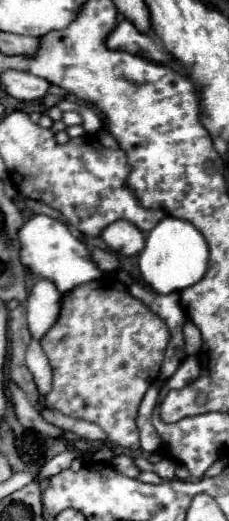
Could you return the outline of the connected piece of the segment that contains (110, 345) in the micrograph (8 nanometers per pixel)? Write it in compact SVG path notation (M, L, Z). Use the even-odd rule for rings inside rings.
M102 277L102 279L96 279L96 281L90 281L90 283L84 283L80 287L74 287L70 293L66 293L62 297L62 311L60 311L60 319L56 321L56 325L48 331L48 335L44 335L44 343L40 339L40 345L44 345L44 353L50 361L50 367L52 367L52 375L54 375L54 383L52 383L52 391L44 397L44 405L46 407L52 407L52 409L58 409L62 411L64 415L70 415L74 419L84 419L84 421L90 421L90 423L96 423L104 429L104 433L108 435L106 437L106 443L112 445L112 447L122 447L122 449L130 449L130 451L136 451L140 449L140 437L138 437L138 425L136 425L136 415L138 415L138 407L140 407L140 401L146 393L146 389L158 379L160 375L160 365L162 365L162 359L164 359L164 349L168 345L168 339L170 339L170 333L168 333L168 327L164 325L164 321L160 317L156 317L144 303L140 303L138 299L134 299L128 291L128 287L114 279L114 277Z

